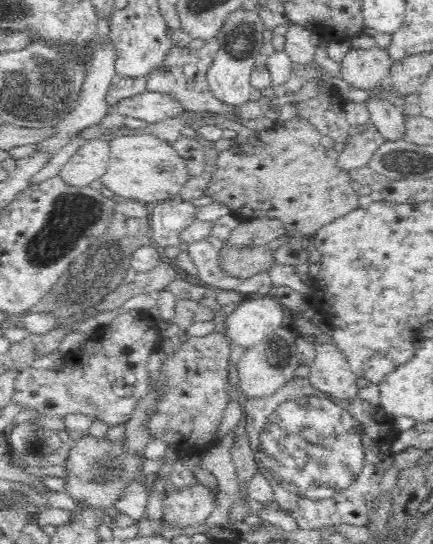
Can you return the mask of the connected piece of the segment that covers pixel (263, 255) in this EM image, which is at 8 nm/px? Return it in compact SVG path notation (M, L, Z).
M224 246L220 253L220 264L231 279L244 280L256 273L269 272L276 265L273 251L266 246Z

